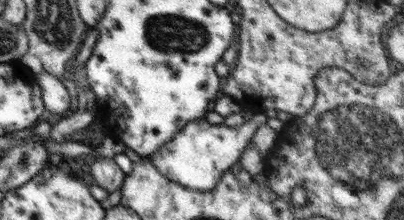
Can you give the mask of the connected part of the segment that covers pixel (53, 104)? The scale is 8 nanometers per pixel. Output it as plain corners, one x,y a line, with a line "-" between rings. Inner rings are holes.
49,71
36,74
41,87
46,116
51,122
59,121
70,107
70,93
67,80
60,80

